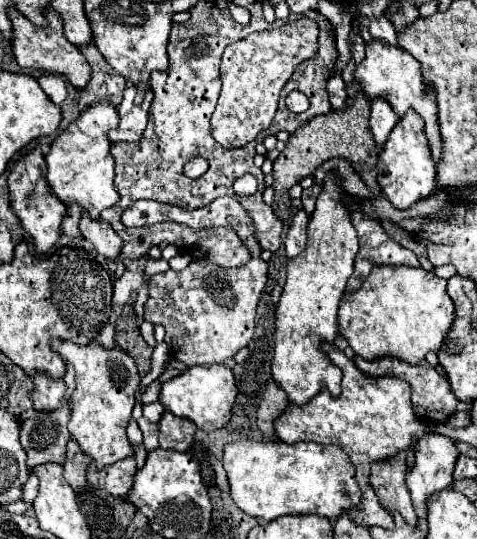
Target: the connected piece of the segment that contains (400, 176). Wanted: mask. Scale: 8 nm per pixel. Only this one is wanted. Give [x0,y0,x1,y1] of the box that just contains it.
[378,110,436,210]

